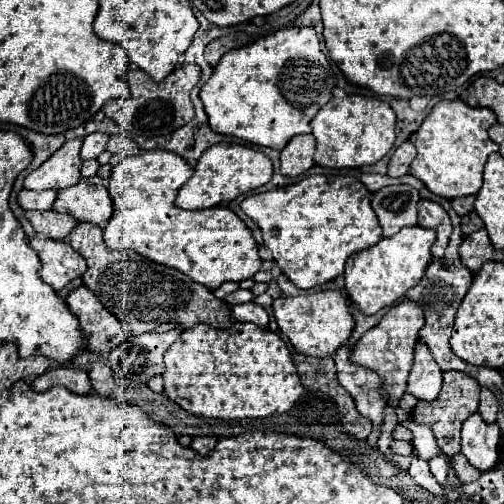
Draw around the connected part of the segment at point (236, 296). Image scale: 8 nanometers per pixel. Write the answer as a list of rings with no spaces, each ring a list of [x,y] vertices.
[[[237,289],[235,293],[231,293],[231,295],[225,297],[225,301],[227,301],[229,305],[233,305],[233,303],[247,303],[247,301],[251,301],[251,299],[253,299],[253,293],[247,291],[247,289]]]

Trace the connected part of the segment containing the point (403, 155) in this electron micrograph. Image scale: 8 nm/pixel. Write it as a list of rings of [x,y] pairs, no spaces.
[[[411,141],[401,143],[401,145],[395,149],[395,153],[391,155],[387,175],[389,175],[389,177],[401,177],[401,175],[409,173],[409,165],[411,165],[411,161],[415,159],[415,155],[417,155],[417,149],[415,149],[415,145],[413,145]]]

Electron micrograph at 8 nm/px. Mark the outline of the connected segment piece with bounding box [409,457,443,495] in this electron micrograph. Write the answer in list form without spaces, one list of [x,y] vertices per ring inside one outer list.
[[[415,457],[413,463],[411,463],[411,467],[409,467],[409,475],[413,477],[413,481],[415,481],[419,487],[423,487],[425,491],[429,491],[431,495],[443,495],[443,487],[441,487],[441,485],[435,481],[435,477],[431,475],[427,461]]]

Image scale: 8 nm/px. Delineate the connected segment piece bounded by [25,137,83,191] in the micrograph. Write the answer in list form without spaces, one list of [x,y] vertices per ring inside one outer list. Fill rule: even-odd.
[[[77,137],[67,141],[59,151],[55,151],[39,169],[31,171],[25,177],[25,187],[43,191],[43,189],[65,189],[73,187],[81,179],[81,145],[83,139]]]

